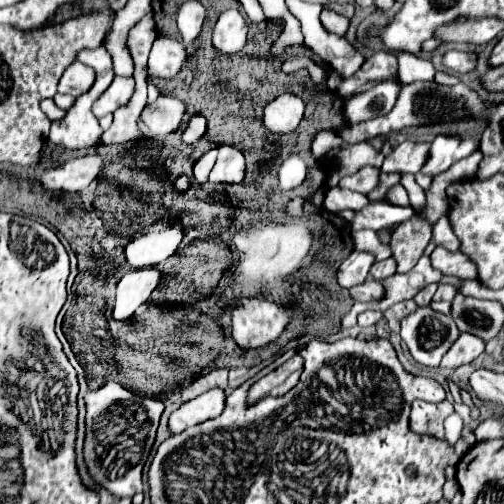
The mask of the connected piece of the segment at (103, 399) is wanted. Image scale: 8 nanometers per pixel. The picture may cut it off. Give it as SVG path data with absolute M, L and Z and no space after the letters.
M109 380L95 392L85 396L87 402L87 436L85 436L85 464L91 476L103 484L113 496L133 496L143 490L143 466L155 442L163 402L133 394L121 384Z

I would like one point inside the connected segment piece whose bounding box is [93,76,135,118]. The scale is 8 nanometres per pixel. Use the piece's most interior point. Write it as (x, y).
(120, 92)

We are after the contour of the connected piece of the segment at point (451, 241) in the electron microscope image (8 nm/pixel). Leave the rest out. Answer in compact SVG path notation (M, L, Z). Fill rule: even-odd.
M441 216L441 218L433 224L433 242L435 242L437 246L447 248L449 252L457 252L457 250L459 250L459 240L457 240L457 236L453 234L453 228L449 226L449 222L447 222L445 216Z

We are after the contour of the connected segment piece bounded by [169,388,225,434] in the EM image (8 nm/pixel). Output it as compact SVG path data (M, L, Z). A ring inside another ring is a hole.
M211 388L205 394L197 396L191 402L185 402L179 410L175 410L169 418L169 428L173 434L183 432L189 426L205 422L209 418L217 418L225 408L225 394L219 388Z

